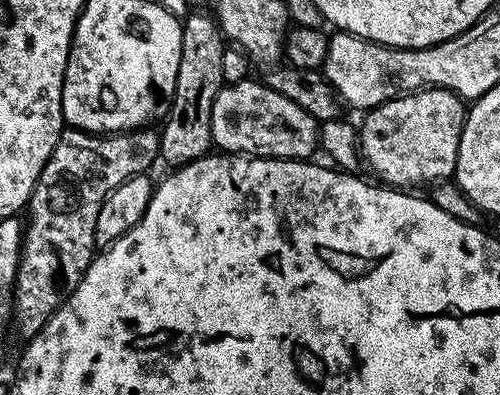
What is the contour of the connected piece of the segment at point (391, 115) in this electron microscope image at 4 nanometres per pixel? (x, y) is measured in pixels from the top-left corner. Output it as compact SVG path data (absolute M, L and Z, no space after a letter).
M422 88L420 92L407 92L396 96L378 108L370 108L364 113L365 121L359 124L359 143L361 159L373 172L382 176L384 183L401 190L413 190L416 184L432 186L445 182L456 173L459 158L459 142L463 134L466 101L446 88Z

